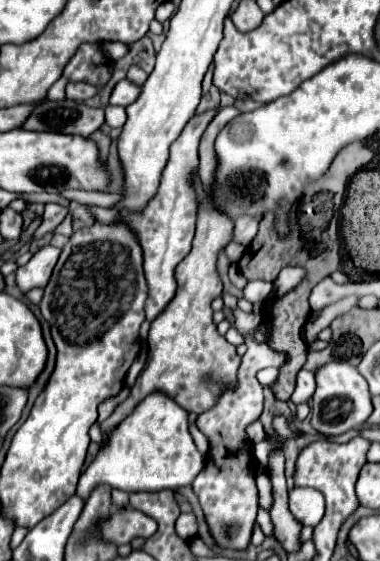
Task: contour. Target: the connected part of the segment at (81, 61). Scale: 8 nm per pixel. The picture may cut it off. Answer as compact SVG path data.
M103 40L93 44L83 44L77 54L69 60L63 70L63 76L69 82L87 82L97 88L103 88L113 76L113 60L103 50Z

